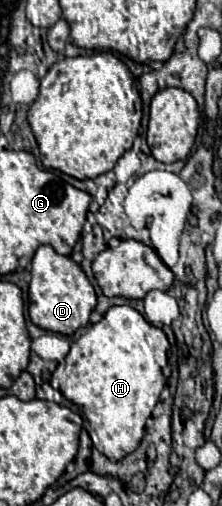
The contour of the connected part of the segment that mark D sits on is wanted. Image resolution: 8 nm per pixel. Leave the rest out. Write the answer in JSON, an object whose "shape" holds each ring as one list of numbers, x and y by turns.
{"shape":[[40,246,34,254,30,274,28,314,38,328,72,336,76,330,88,326,90,312,96,306,96,294,82,268,70,256,58,254,52,246]]}

